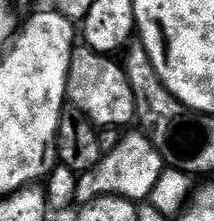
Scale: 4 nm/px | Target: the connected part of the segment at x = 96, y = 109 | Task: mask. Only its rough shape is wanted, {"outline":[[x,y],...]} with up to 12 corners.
{"outline":[[76,45],[70,105],[96,127],[136,121],[129,76],[114,57]]}

